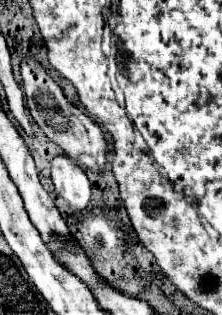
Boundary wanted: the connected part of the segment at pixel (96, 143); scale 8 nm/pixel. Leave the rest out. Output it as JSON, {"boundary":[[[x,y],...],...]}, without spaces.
{"boundary":[[[22,60],[22,80],[24,80],[24,96],[26,96],[26,106],[34,118],[34,122],[40,126],[40,130],[58,144],[64,154],[76,162],[84,164],[88,170],[96,170],[96,174],[104,174],[104,164],[108,156],[108,142],[104,138],[102,128],[88,116],[84,114],[78,106],[70,104],[66,96],[62,94],[62,88],[46,74],[42,64],[38,60]]]}

